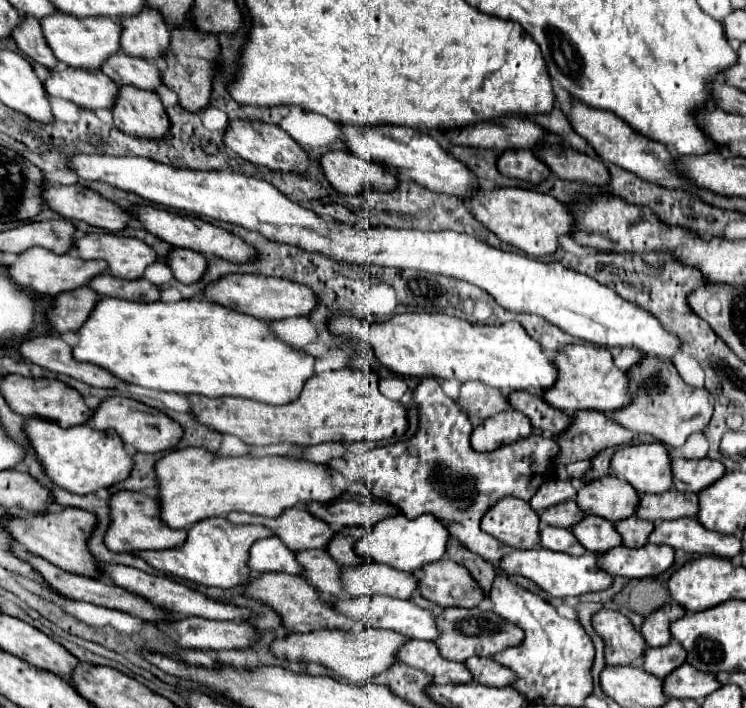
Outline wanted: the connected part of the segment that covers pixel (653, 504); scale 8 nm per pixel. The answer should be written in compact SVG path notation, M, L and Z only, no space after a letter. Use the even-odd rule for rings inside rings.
M666 491L654 495L640 495L640 507L636 517L646 521L672 521L680 517L696 517L698 495L696 493L680 493L680 491Z

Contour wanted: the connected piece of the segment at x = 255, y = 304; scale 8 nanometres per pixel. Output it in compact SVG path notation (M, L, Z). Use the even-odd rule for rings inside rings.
M228 275L228 277L208 285L204 295L208 295L214 303L232 307L236 311L242 311L242 313L252 315L262 321L308 317L318 305L318 297L310 287L294 283L294 281L286 281L286 279L278 279L278 277L262 277L262 275Z

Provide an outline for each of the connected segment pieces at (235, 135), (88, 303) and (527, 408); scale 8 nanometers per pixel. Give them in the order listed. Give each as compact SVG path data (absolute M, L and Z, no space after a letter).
M236 119L228 121L226 131L224 131L224 145L238 153L242 159L254 163L254 165L264 165L272 171L306 171L310 159L308 153L278 125L270 123L260 123L260 121L248 121L248 119Z
M80 287L76 291L60 293L54 299L54 307L48 311L48 323L54 333L62 335L66 331L78 331L86 317L92 313L94 303L98 303L100 295L90 287Z
M528 391L512 393L510 405L512 405L512 409L530 417L532 427L544 431L546 435L554 435L554 437L560 435L560 431L564 431L564 427L568 427L568 417L572 419L572 415L548 405L544 401L544 397L532 395Z

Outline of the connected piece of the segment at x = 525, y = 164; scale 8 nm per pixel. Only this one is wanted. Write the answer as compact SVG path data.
M502 151L496 165L502 175L522 179L532 185L538 185L550 175L550 169L536 157L534 151Z

